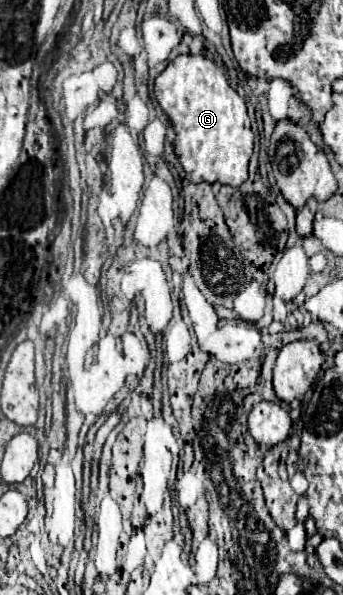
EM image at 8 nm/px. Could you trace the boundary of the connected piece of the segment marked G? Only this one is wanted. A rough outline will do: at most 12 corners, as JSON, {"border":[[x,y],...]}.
{"border":[[212,59],[154,81],[192,183],[240,187],[254,135]]}

